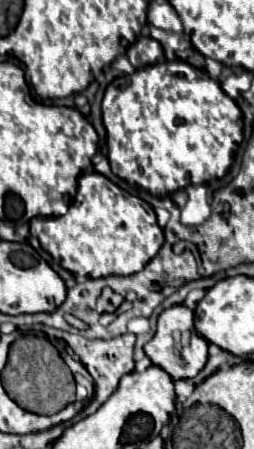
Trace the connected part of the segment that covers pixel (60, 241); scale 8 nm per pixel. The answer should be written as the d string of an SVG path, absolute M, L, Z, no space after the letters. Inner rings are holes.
M99 173L79 177L79 189L65 215L33 219L29 226L31 236L39 239L41 247L59 261L61 267L83 277L137 273L155 257L165 241L153 207L125 193Z

